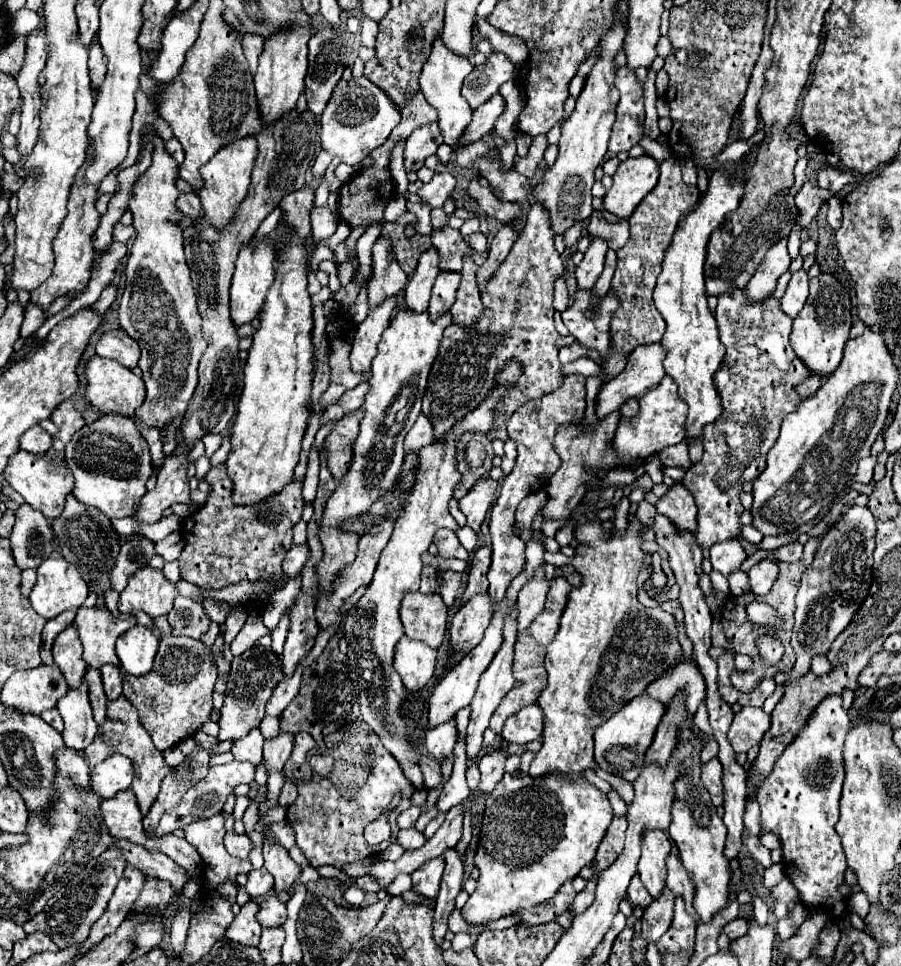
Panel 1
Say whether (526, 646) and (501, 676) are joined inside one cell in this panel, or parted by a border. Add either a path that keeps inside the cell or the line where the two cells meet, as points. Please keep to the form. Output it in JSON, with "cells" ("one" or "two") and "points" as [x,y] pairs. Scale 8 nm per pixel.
{"cells":"two","points":[[490,728],[490,720],[495,709],[503,700],[503,697],[513,687],[516,687],[512,666],[514,646],[518,632]]}

